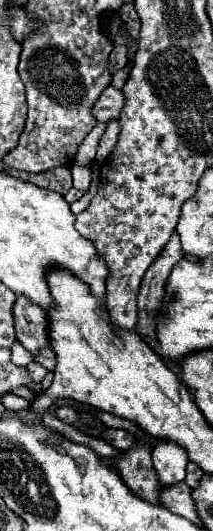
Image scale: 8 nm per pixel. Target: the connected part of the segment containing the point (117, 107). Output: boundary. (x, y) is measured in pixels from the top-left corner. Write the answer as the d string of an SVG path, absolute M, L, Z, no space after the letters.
M108 85L108 87L100 93L98 101L94 103L92 115L96 117L96 121L108 123L108 121L120 117L122 107L124 107L124 95L122 95L122 91L120 91L120 89L114 89L112 85Z

